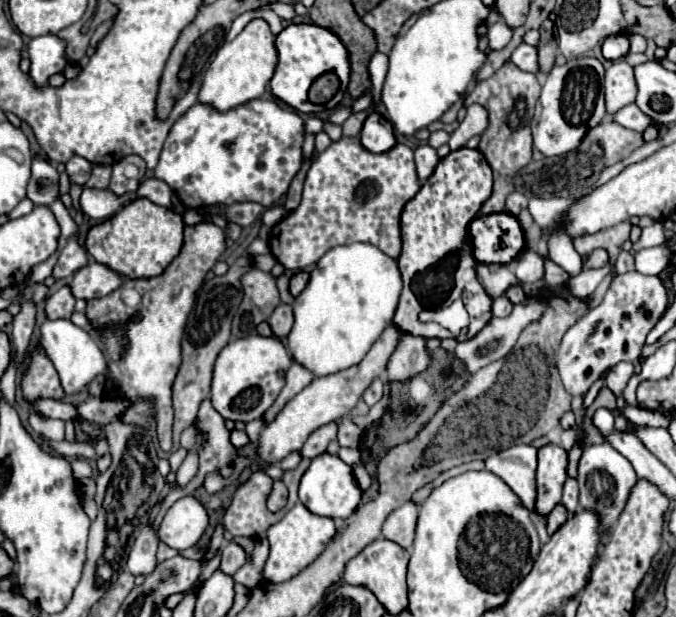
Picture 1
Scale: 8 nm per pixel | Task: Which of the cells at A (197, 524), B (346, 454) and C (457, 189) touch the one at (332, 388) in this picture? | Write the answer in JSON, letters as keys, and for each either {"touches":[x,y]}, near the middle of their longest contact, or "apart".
{"A":"apart","B":"apart","C":{"touches":[398,327]}}

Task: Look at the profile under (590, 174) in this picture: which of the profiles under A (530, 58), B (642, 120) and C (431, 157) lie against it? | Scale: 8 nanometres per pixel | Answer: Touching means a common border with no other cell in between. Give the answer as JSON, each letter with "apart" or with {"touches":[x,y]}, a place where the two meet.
{"A":"apart","B":{"touches":[626,127]},"C":"apart"}

